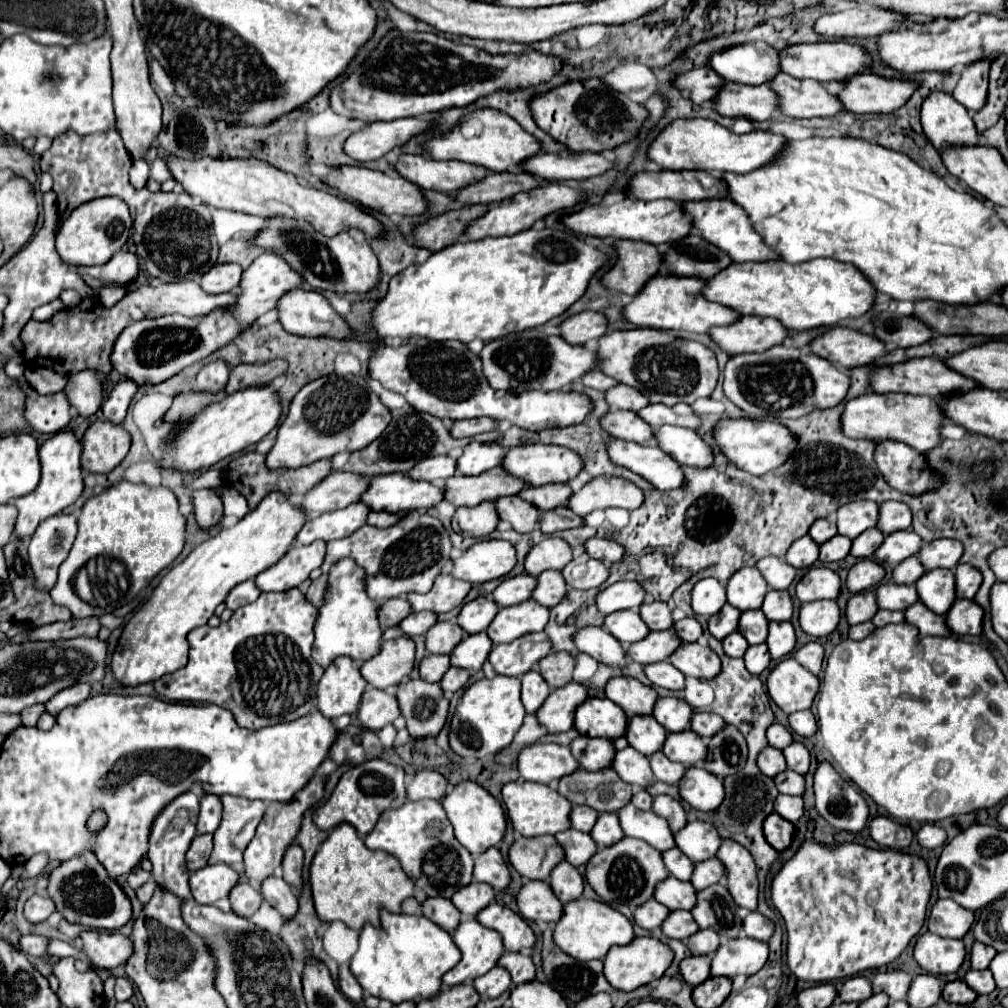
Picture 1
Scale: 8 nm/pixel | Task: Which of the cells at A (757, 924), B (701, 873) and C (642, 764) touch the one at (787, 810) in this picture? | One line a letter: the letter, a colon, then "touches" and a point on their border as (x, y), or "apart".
A: apart
B: apart
C: apart

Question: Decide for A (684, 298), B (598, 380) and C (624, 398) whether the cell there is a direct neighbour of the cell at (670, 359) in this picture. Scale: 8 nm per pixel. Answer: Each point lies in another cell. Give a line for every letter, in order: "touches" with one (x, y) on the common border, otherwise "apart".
A: touches (656, 328)
B: touches (608, 375)
C: touches (638, 390)

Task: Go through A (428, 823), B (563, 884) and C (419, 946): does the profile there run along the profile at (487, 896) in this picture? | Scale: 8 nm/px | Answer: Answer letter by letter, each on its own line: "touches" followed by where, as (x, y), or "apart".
A: touches (461, 888)
B: apart
C: apart

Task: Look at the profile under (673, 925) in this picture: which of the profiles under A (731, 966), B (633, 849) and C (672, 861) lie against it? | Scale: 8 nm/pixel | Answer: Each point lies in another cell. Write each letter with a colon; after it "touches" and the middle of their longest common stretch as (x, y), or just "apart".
A: apart
B: apart
C: apart

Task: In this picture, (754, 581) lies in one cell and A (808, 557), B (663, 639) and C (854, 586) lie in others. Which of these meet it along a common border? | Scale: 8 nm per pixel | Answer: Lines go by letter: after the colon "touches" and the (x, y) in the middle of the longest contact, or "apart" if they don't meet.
A: apart
B: apart
C: apart

